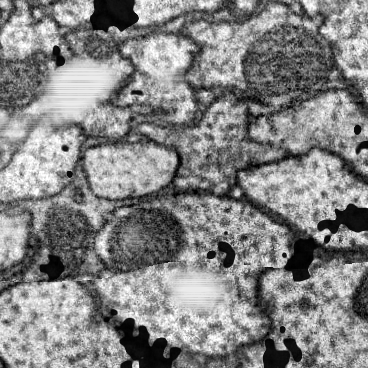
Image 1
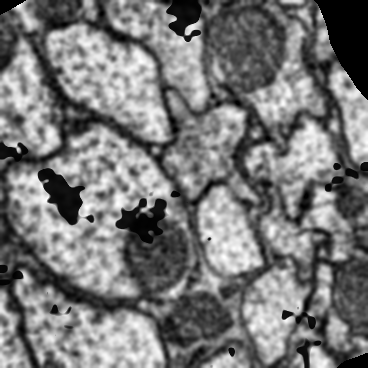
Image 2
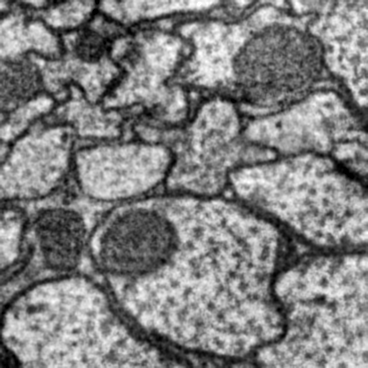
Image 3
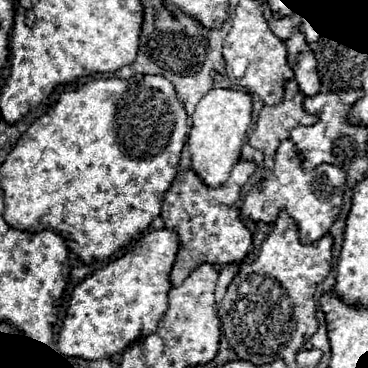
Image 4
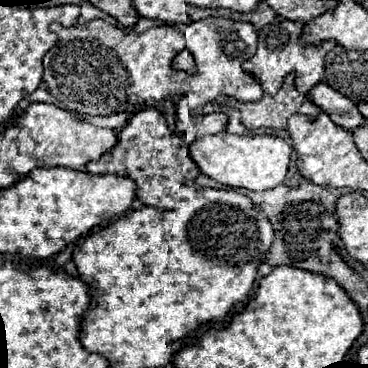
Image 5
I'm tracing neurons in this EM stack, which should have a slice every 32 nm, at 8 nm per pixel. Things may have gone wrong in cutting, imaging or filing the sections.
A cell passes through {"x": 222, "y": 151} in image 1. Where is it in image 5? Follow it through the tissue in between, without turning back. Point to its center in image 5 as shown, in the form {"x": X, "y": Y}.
{"x": 146, "y": 150}

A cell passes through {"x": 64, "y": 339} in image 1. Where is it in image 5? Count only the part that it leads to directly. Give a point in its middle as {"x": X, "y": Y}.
{"x": 292, "y": 339}

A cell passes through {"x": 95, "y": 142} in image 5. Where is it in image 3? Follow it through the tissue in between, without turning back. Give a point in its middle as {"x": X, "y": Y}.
{"x": 322, "y": 124}

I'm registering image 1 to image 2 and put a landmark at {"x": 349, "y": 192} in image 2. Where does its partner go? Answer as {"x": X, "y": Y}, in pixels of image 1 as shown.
{"x": 110, "y": 42}

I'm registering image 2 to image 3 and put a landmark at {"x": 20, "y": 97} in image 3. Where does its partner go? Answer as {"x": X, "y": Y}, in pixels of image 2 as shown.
{"x": 338, "y": 287}

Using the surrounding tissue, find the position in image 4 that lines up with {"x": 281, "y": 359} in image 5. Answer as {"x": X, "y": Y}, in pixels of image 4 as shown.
{"x": 46, "y": 25}

